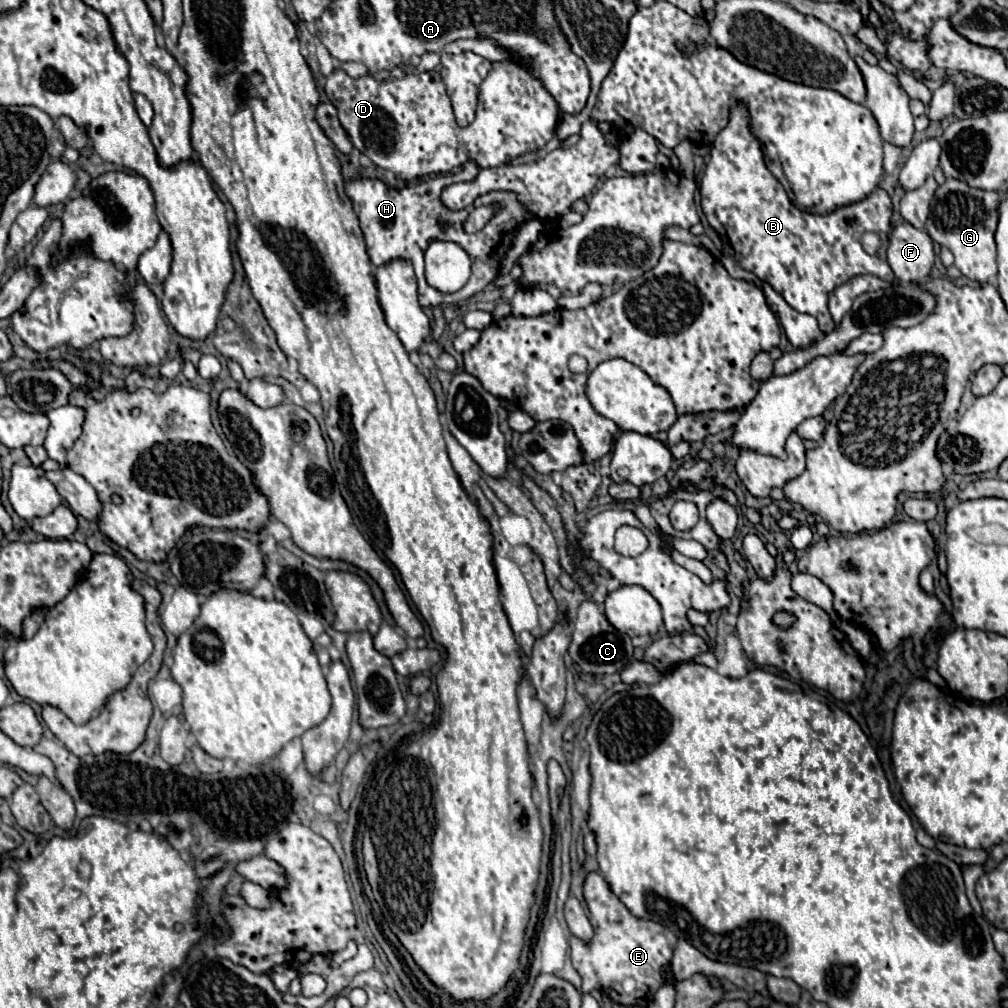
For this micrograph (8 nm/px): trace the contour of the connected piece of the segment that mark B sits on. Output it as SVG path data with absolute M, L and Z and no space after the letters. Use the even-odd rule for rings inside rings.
M744 104L732 108L728 126L712 142L700 194L702 210L708 224L722 238L724 252L744 270L754 272L762 282L780 292L794 310L812 314L820 322L822 332L832 332L836 326L828 312L828 294L834 288L860 274L874 274L888 282L894 280L894 272L886 262L892 216L892 202L886 190L876 188L860 202L828 214L812 214L810 232L804 220L806 214L792 204L782 184L766 168L760 144L750 132L750 116ZM864 232L876 232L882 240L874 256L866 254L860 244Z

